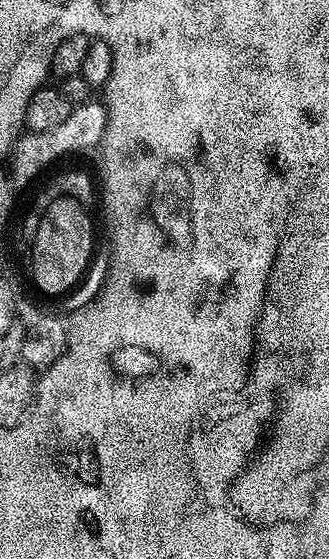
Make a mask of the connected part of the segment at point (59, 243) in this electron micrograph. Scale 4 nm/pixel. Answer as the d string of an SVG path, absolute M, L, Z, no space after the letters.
M58 202L58 206L50 206L46 222L42 222L42 230L38 230L38 250L34 250L34 274L38 274L38 286L42 286L47 296L65 296L82 281L96 250L90 243L94 238L93 226L92 219L82 214L74 202Z

